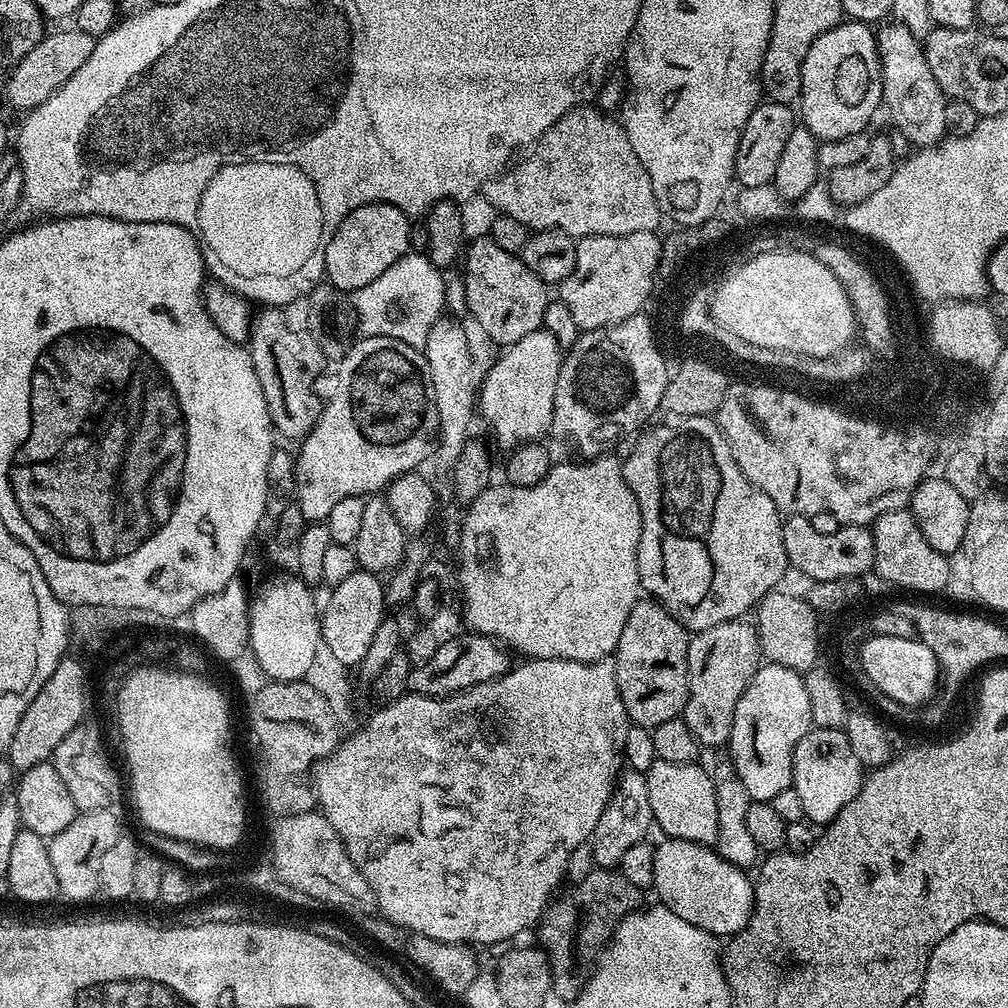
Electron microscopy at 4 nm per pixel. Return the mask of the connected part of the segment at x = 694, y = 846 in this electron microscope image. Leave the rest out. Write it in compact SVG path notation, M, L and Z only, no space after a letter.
M667 837L655 845L654 852L652 890L660 898L659 903L663 907L717 938L731 938L748 927L755 911L755 885L743 869L726 862L713 847L686 839Z

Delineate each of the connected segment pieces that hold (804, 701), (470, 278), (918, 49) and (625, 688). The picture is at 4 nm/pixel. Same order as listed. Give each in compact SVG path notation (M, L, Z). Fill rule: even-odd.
M761 663L750 686L738 698L730 741L736 777L753 801L770 802L774 794L782 794L790 787L794 750L813 727L803 675L781 664Z
M484 238L484 240L474 241L473 244L471 241L467 245L462 256L463 264L462 279L466 290L467 311L472 314L479 328L490 339L500 343L500 346L507 346L543 327L545 308L550 299L549 289L544 281L538 278L538 274L534 274L522 263L519 255L506 253L498 243L490 238Z
M884 22L876 32L876 45L880 51L882 70L882 101L885 109L892 111L895 131L906 134L909 145L935 146L945 139L948 132L946 106L948 100L943 90L934 82L930 66L926 62L923 43L895 22Z
M651 598L637 599L630 610L630 618L626 618L626 626L622 626L622 638L618 638L618 646L614 653L616 661L616 681L620 697L629 721L645 730L658 727L662 722L677 719L683 713L688 701L688 641L690 633L682 627L673 616L664 609L663 604Z

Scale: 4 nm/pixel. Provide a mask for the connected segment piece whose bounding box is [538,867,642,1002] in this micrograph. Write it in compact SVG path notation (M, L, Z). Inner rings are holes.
M593 867L591 871L573 886L572 892L566 893L561 900L559 898L553 899L538 921L538 929L540 928L538 944L548 955L552 971L552 992L568 1002L575 1001L576 997L580 995L584 983L588 981L592 969L596 966L600 953L607 948L608 941L612 939L612 934L621 920L629 912L639 909L642 904L640 901L641 889L631 885L619 870Z

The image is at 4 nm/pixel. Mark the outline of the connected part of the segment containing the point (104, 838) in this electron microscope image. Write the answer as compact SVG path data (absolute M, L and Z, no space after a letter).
M115 811L107 812L81 812L66 826L66 830L61 830L59 834L54 834L48 840L50 850L50 863L54 866L54 878L58 878L60 896L68 900L88 900L92 895L100 892L98 882L98 870L102 863L102 858L114 842L122 834L122 828L116 821Z

